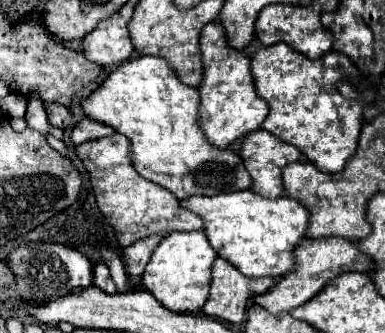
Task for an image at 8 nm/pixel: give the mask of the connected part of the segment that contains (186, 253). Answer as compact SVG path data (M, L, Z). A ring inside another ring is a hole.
M204 230L172 232L158 244L156 252L152 252L152 258L142 274L142 284L168 310L196 312L208 300L210 282L212 282L212 264L216 258L218 254L212 250Z

